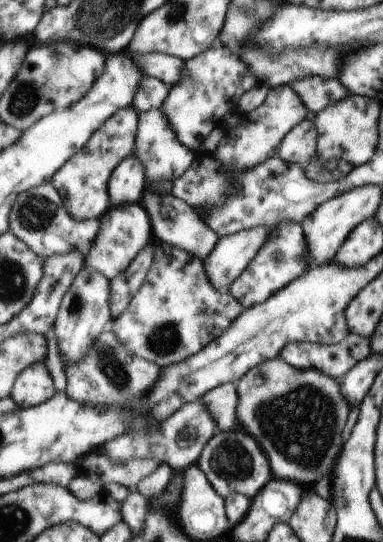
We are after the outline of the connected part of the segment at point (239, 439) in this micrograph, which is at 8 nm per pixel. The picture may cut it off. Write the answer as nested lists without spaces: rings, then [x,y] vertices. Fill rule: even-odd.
[[[239,427],[233,431],[215,433],[214,438],[203,447],[197,467],[206,475],[211,488],[223,498],[241,494],[251,500],[271,479],[269,459],[265,459],[263,453],[259,455],[257,443]]]

